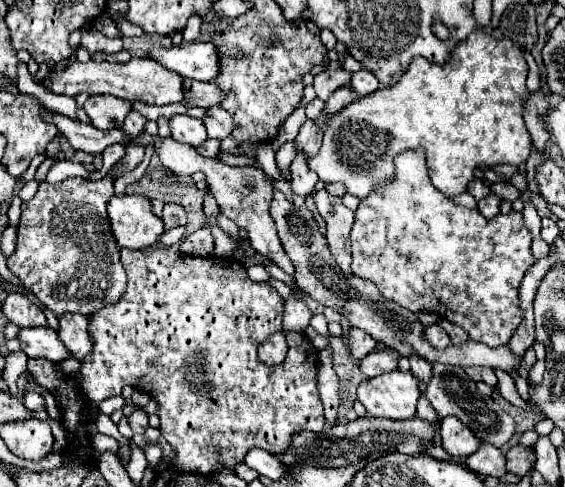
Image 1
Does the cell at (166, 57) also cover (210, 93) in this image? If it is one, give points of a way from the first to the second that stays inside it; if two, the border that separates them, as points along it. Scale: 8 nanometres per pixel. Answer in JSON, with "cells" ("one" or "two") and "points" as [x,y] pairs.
{"cells":"two","points":[[184,78],[203,82],[215,81]]}

